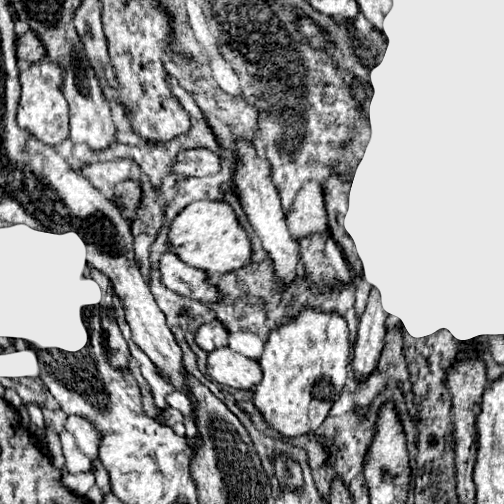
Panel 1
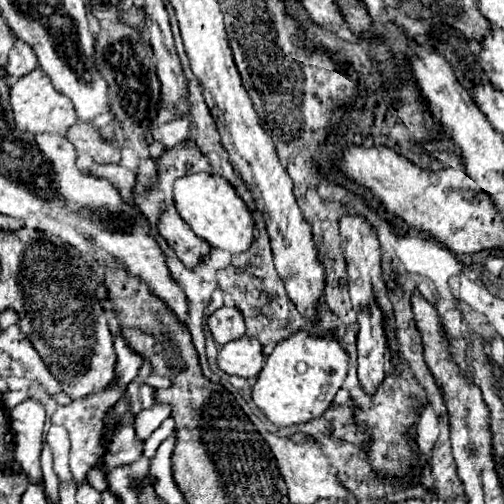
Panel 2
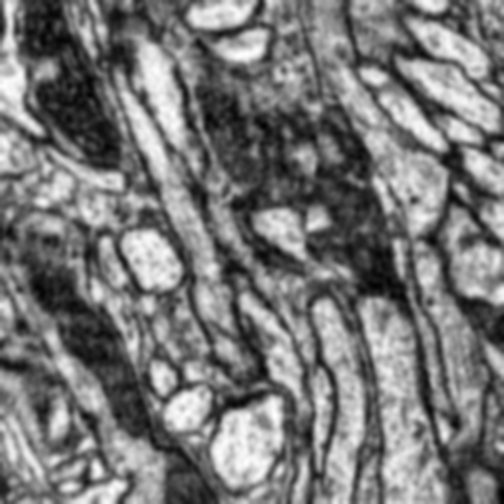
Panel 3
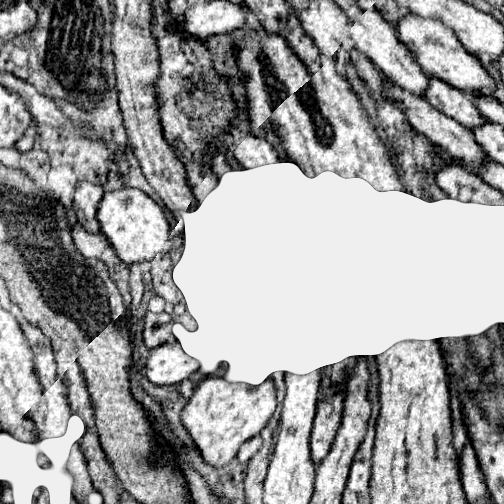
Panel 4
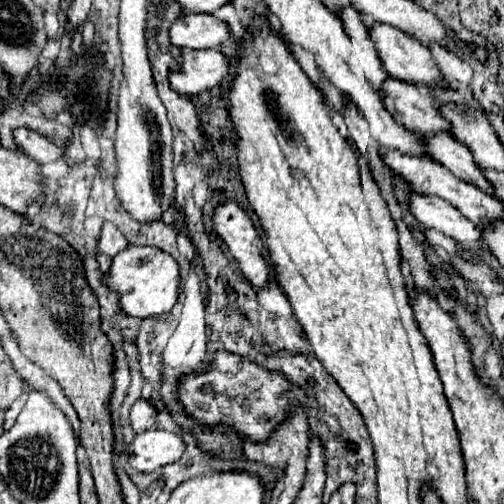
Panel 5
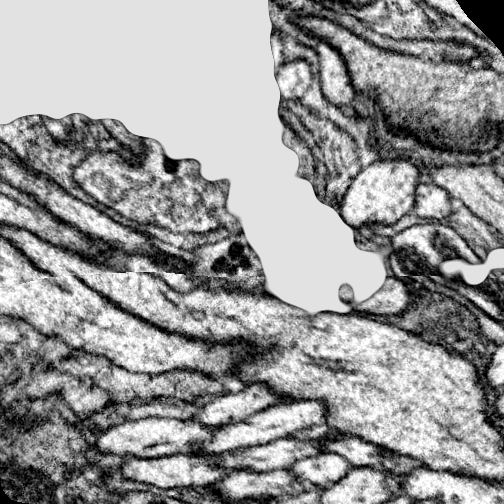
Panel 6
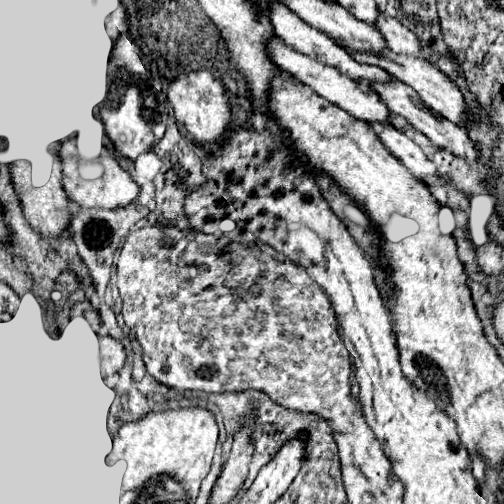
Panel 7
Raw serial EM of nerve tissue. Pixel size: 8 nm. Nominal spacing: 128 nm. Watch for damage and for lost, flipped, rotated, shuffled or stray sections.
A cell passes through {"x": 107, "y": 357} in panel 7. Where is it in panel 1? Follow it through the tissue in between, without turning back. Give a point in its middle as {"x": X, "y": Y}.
{"x": 229, "y": 368}

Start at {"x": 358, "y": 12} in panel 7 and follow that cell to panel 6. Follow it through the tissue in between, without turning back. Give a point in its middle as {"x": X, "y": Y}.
{"x": 323, "y": 469}

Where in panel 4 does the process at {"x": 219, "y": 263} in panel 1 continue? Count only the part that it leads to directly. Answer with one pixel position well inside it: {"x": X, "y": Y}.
{"x": 139, "y": 231}

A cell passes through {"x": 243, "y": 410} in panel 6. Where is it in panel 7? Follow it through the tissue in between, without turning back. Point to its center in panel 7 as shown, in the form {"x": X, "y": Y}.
{"x": 357, "y": 98}

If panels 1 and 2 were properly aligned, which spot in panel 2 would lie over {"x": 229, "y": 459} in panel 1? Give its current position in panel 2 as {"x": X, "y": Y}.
{"x": 228, "y": 439}

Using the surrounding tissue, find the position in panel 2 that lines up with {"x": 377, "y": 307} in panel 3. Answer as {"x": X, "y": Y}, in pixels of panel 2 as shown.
{"x": 415, "y": 274}

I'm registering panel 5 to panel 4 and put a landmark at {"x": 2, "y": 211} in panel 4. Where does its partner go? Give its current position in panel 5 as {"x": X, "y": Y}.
{"x": 35, "y": 266}

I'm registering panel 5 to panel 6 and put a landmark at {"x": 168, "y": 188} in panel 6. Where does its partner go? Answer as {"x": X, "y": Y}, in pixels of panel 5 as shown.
{"x": 298, "y": 420}

